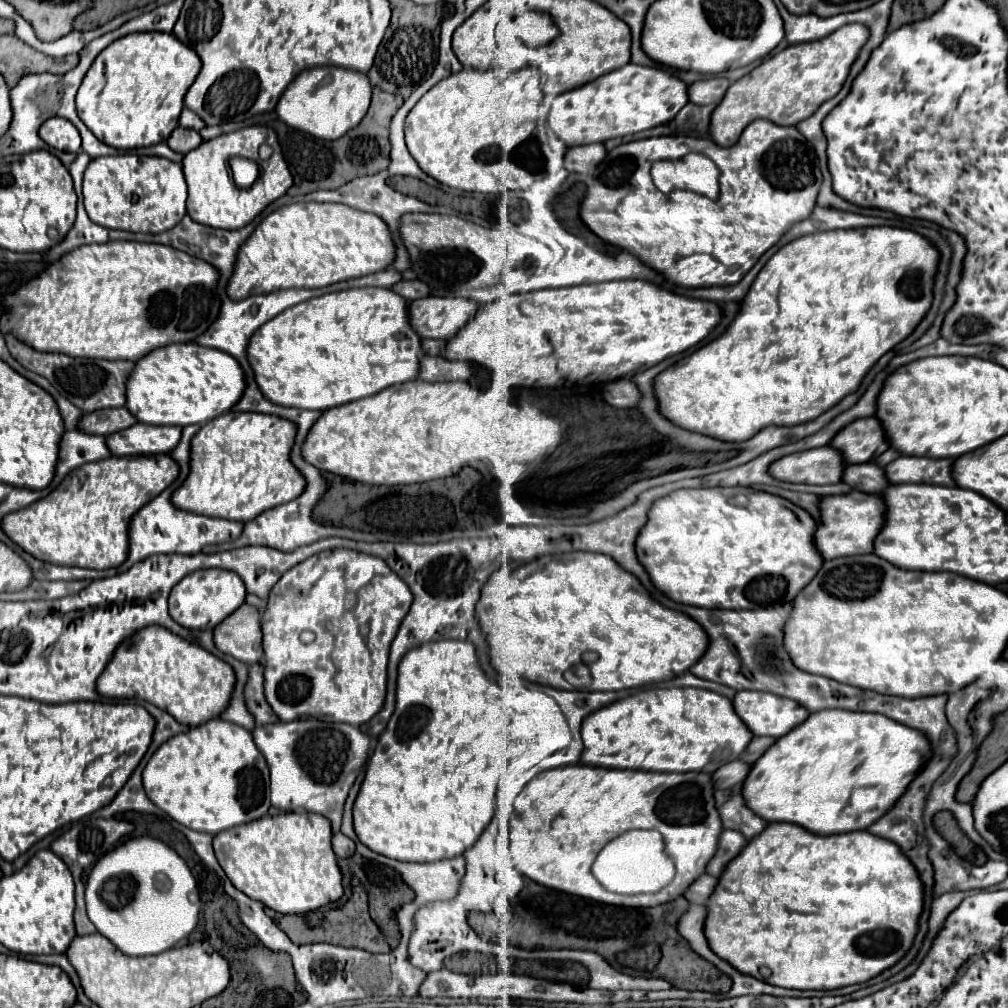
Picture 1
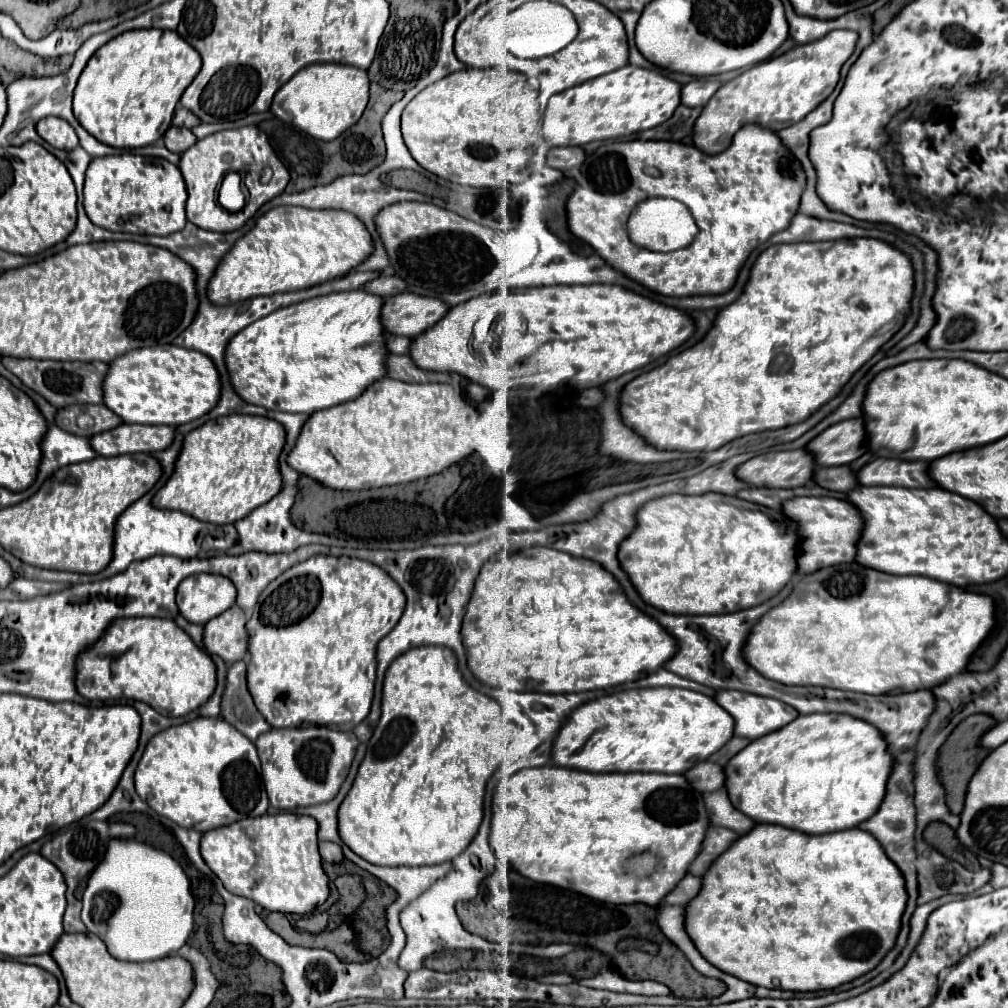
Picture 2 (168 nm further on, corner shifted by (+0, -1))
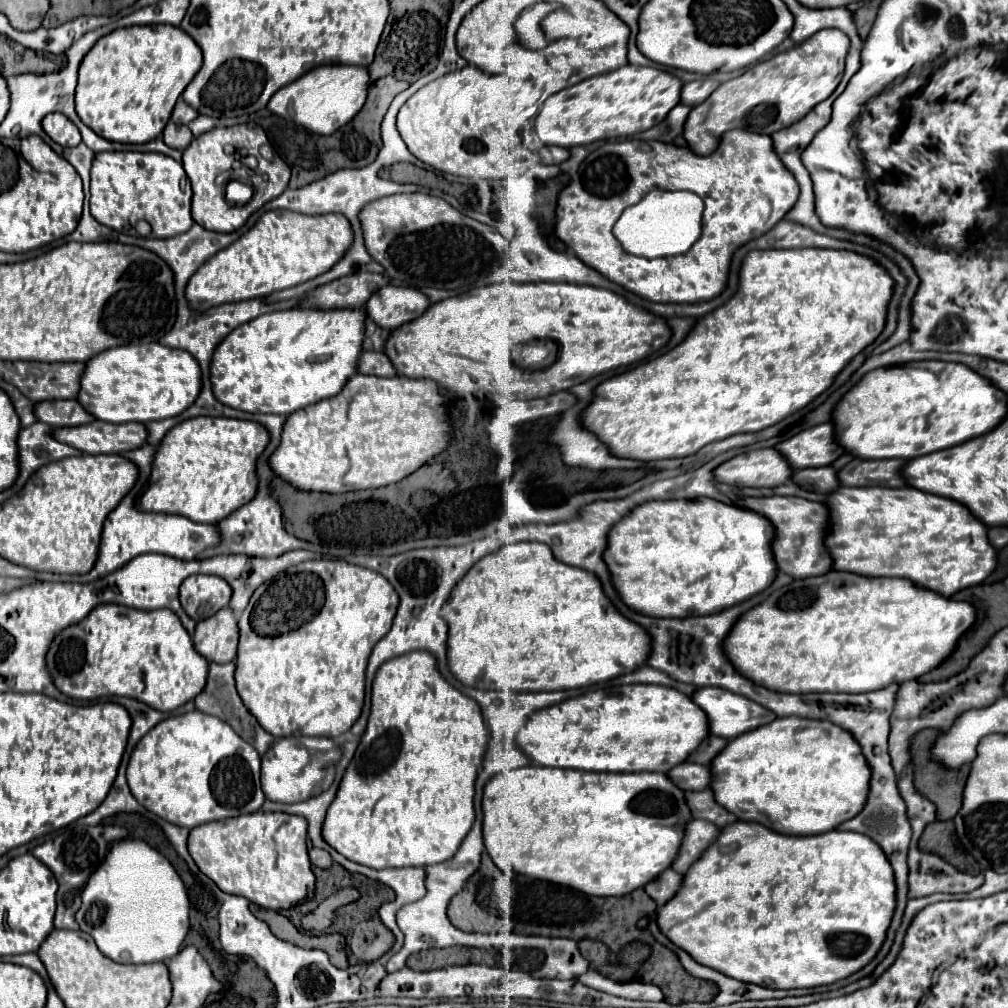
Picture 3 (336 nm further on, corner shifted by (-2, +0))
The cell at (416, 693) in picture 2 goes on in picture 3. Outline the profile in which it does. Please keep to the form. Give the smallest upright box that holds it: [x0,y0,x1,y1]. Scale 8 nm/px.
[322,652,488,870]

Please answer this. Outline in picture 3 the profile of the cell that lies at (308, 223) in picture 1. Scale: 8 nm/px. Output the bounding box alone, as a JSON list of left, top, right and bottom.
[186,210,352,312]

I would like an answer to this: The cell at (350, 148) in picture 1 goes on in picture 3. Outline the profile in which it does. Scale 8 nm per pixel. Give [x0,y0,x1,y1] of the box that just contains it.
[268,76,408,188]

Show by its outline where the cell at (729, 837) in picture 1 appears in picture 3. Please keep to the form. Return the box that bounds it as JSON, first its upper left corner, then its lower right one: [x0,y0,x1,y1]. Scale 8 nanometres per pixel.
[672,820,718,874]

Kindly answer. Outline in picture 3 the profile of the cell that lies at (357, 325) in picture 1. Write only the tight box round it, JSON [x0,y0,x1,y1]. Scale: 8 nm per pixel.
[210,310,364,416]

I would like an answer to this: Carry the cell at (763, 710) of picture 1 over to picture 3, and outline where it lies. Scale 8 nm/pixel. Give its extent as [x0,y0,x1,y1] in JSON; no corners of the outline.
[692,688,776,740]

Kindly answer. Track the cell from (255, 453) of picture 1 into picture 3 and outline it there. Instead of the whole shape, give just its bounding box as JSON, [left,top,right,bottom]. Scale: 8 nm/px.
[138,416,268,524]

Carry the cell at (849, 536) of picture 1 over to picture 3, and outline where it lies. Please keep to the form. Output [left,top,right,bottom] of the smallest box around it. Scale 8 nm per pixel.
[738,496,830,578]

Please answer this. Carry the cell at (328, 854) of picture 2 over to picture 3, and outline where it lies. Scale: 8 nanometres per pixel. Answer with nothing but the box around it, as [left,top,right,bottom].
[310,848,332,868]

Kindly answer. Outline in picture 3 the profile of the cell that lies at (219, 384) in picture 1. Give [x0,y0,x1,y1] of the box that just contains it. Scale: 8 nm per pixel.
[78,342,200,422]

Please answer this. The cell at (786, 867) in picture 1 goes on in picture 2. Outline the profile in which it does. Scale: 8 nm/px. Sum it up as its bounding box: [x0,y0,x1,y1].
[686,825,908,991]

